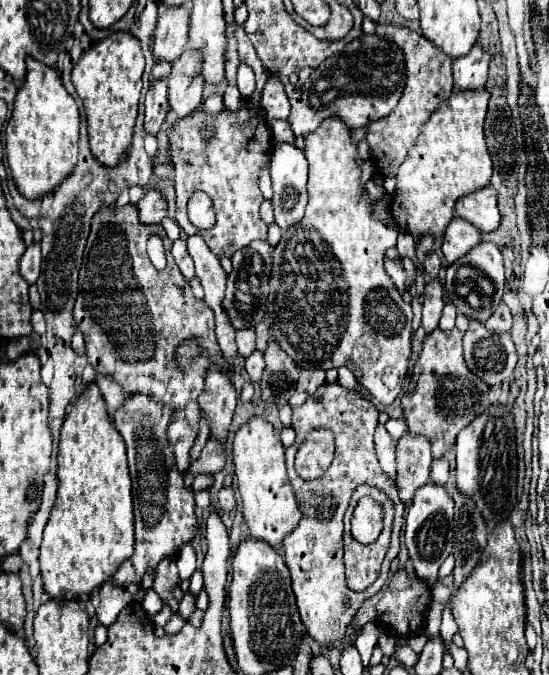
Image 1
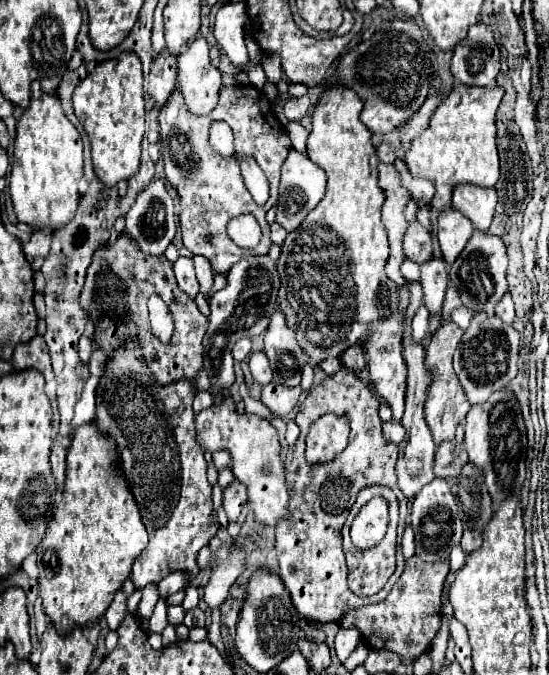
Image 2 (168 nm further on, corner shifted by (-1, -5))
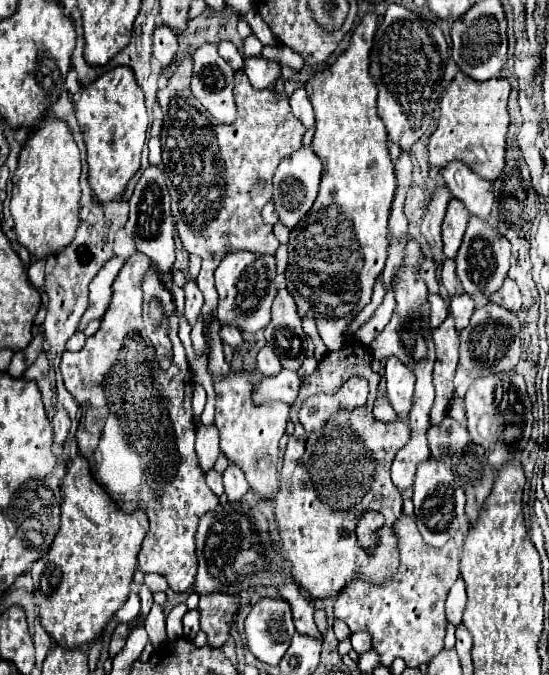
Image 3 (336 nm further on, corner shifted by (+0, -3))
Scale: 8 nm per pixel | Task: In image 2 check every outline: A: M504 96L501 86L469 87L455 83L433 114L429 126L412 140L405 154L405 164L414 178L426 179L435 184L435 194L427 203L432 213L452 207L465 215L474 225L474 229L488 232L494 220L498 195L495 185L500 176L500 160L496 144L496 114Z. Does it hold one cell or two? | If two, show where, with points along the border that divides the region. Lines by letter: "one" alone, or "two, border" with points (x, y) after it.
A: two, border (493, 188), (461, 183), (451, 193), (452, 206)

